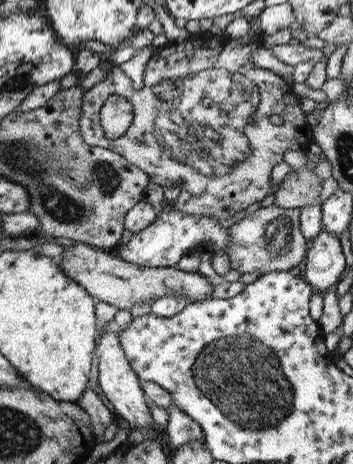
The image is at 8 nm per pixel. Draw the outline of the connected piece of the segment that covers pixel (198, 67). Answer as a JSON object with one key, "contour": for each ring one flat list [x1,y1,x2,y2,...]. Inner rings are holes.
{"contour":[[250,17,247,21,249,22,250,30,248,35,242,38,226,36,222,29,221,33,216,35,202,33,199,39,193,35,183,42,168,42,154,49,150,59,148,59,148,62,144,65,144,73,142,73,143,86,140,90,135,91,134,88,132,88,132,82,125,77,120,71,120,68,118,66,112,66,111,70,108,70,106,79,94,85,86,85,87,88,84,96,82,96,82,107,80,107,80,119,78,119,82,140,86,144,105,148,123,156,130,164,136,165,142,172,147,174,148,182,152,182,162,189,176,187,179,190,179,194,175,198,173,205,187,215,208,215,221,222,222,220,230,218,236,212,245,210,245,208,250,206,253,202,262,200,264,196,274,194,274,192,280,188,280,182,277,183,276,186,272,185,270,179,270,170,272,170,272,166,282,162,282,155,286,151,301,150,305,152,312,142,313,134,311,133,311,126,306,121,305,113,301,110,298,97,291,92,291,85,286,83,278,74,274,74,274,72,266,70,266,68,256,68,256,66,251,64,250,60,248,60,248,57,250,57,256,49,261,47,260,39,262,39,264,35,262,35,263,32,259,29,258,17],[111,94,122,96,124,99,128,100,128,103,130,103,133,109,133,118,130,122,130,127,126,129,126,132,122,134,122,136,114,139,108,139,105,136,103,128,99,125,98,114,100,107,102,107,102,103,104,103,104,100],[270,116,278,116,282,122,280,122,280,124,272,124,272,122,268,120]]}

